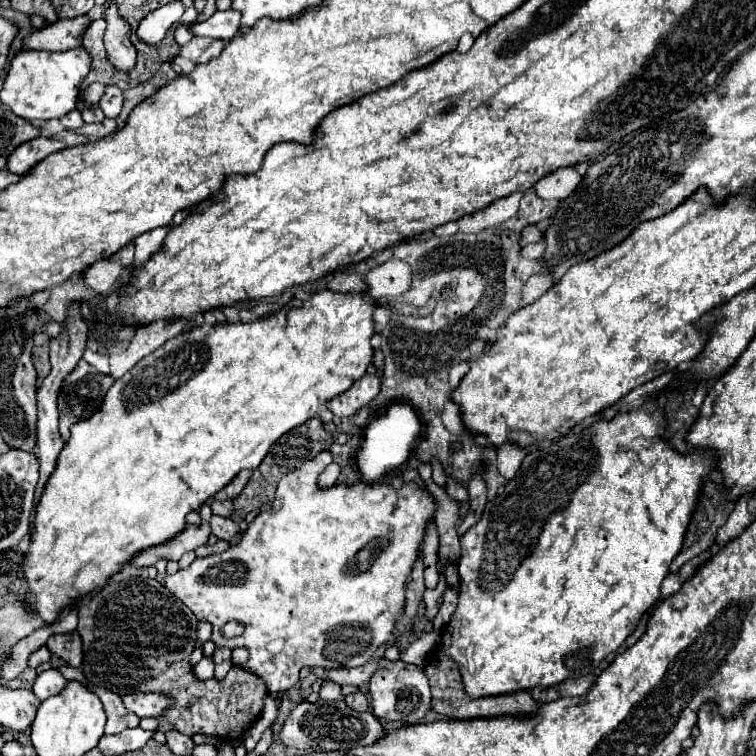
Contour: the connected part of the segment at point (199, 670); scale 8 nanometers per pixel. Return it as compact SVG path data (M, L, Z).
M203 657L197 665L195 665L195 675L199 675L199 679L207 679L213 675L213 657Z

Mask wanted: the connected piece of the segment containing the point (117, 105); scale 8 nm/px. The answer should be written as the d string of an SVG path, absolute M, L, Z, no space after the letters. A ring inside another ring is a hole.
M107 85L105 93L99 101L99 107L103 109L103 113L107 117L117 117L121 113L121 107L123 107L123 91L115 85Z

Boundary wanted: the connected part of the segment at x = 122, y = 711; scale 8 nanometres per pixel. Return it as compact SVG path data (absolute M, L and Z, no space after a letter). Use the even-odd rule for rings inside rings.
M97 687L95 689L99 699L105 705L105 713L107 713L107 725L105 725L105 735L115 735L121 733L129 727L137 727L139 725L139 717L133 715L131 711L127 711L121 703L121 697L109 689Z

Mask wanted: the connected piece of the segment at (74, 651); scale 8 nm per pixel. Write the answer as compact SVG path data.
M77 631L73 633L61 633L61 635L51 635L47 641L47 647L51 653L61 657L65 663L79 667L83 659L81 651L81 635Z

